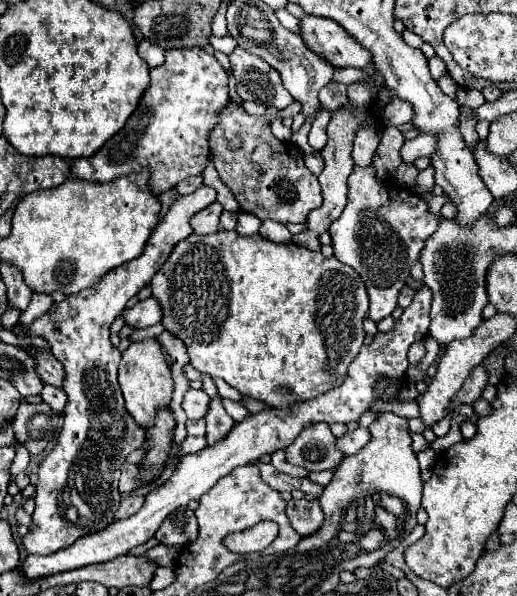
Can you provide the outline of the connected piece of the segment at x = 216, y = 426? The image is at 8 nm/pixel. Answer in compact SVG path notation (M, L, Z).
M215 396L209 404L209 410L207 410L207 442L209 444L215 444L217 440L221 440L223 436L227 436L227 432L233 428L235 420L225 412L223 404L221 404L221 396Z

